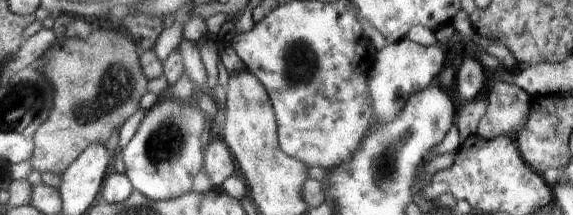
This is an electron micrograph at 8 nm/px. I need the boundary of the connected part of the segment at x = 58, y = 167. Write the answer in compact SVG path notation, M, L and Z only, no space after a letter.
M101 28L87 39L82 37L73 40L59 39L46 54L45 59L46 63L41 70L56 90L56 103L48 123L43 124L37 132L36 155L31 162L41 173L53 172L65 175L91 144L109 142L115 130L123 128L125 122L139 112L141 100L149 92L150 80L145 76L145 70L141 66L138 44L115 30Z

